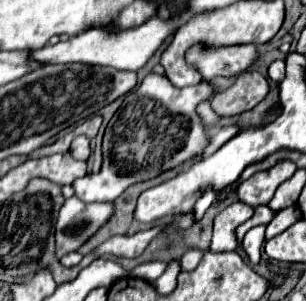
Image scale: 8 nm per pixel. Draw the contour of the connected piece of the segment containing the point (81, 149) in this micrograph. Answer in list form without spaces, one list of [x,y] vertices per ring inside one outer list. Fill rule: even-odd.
[[[76,136],[76,138],[72,140],[70,154],[72,154],[76,160],[88,160],[88,156],[90,156],[90,140],[88,140],[86,136]]]

